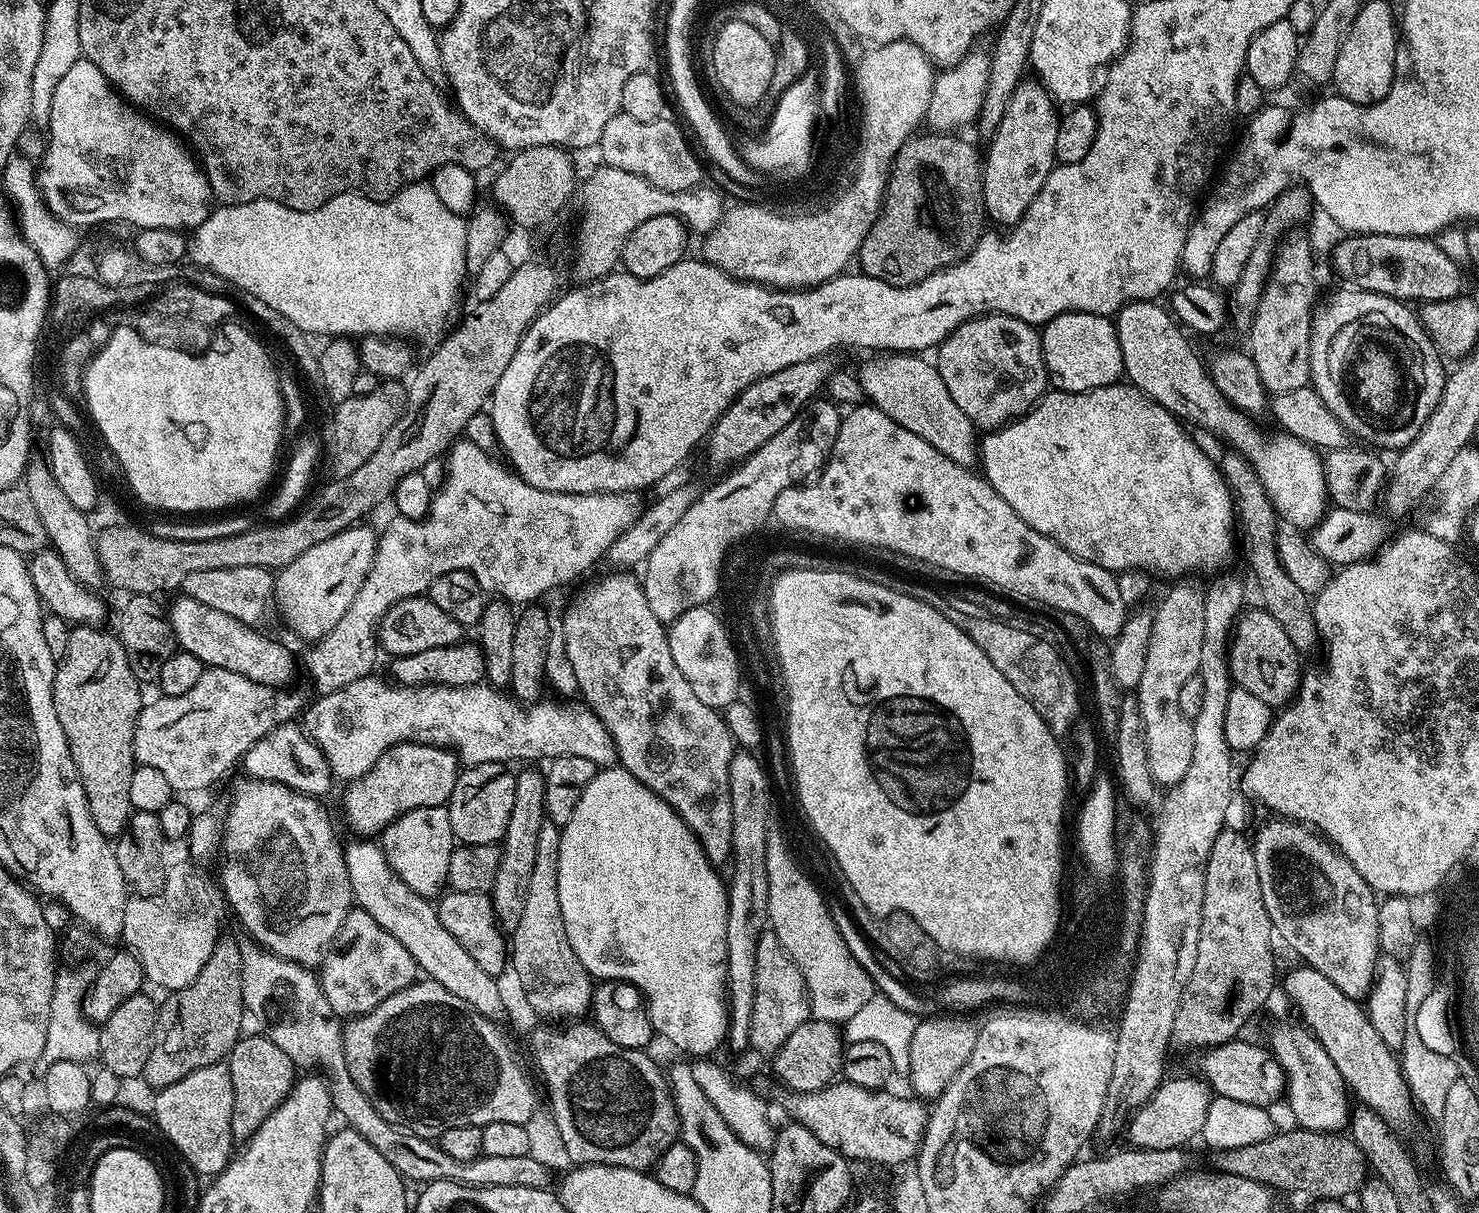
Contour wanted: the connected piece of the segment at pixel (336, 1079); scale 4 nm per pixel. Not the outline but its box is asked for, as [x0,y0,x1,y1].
[240,942,552,1188]

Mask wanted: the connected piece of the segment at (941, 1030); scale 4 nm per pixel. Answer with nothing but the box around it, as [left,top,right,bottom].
[908,1015,978,1102]

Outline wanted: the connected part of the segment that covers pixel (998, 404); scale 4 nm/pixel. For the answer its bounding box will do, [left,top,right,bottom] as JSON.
[934,316,1049,430]

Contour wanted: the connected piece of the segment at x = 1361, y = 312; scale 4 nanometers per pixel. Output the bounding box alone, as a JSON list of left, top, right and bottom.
[1309,287,1446,450]

